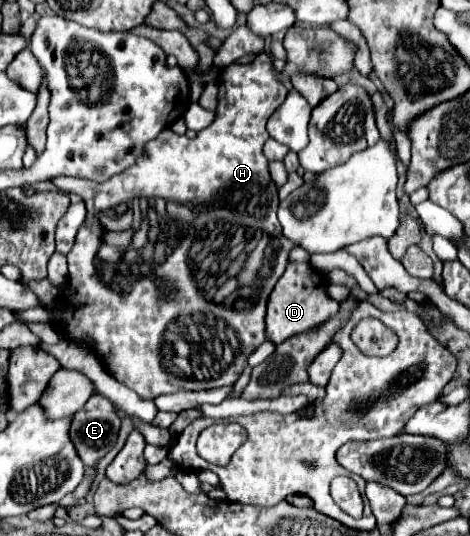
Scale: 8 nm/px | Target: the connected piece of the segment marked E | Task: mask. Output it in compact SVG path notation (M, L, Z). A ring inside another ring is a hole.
M99 393L91 395L85 407L73 415L69 429L83 465L97 463L115 445L119 425L121 419L115 415L111 401Z

